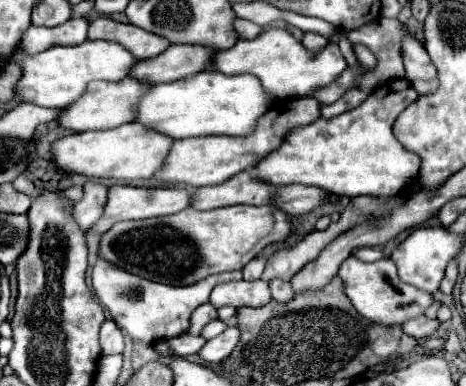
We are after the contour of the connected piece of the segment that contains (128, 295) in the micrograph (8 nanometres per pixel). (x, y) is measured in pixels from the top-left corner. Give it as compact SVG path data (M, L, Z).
M98 259L92 269L92 287L94 287L100 303L110 311L116 325L132 337L132 341L140 341L144 345L148 345L148 343L152 345L156 339L172 339L172 337L178 337L180 333L188 331L192 311L198 305L208 303L210 291L214 289L214 285L218 285L222 281L234 281L234 279L242 279L242 271L218 273L218 275L206 277L204 281L198 281L194 285L172 287L172 285L152 283L148 279L130 275L102 259Z

